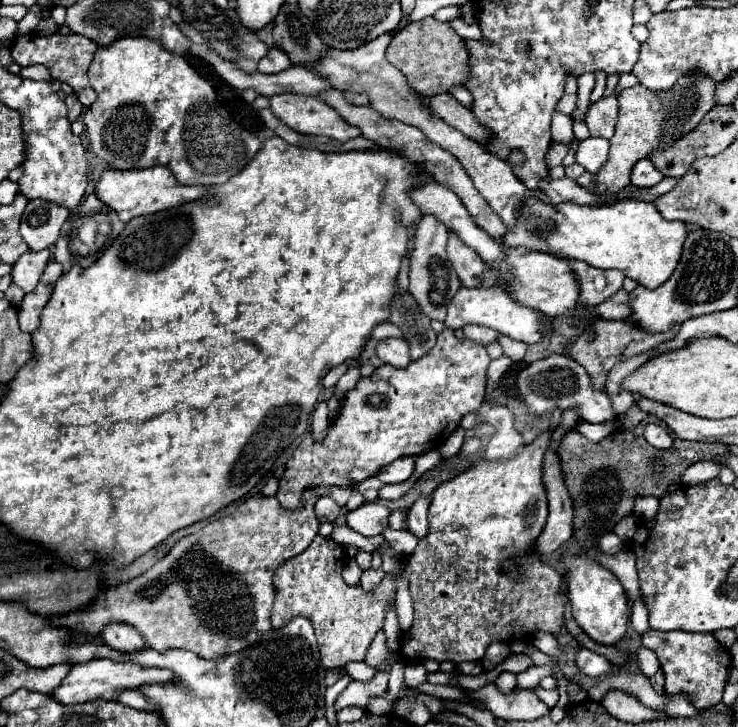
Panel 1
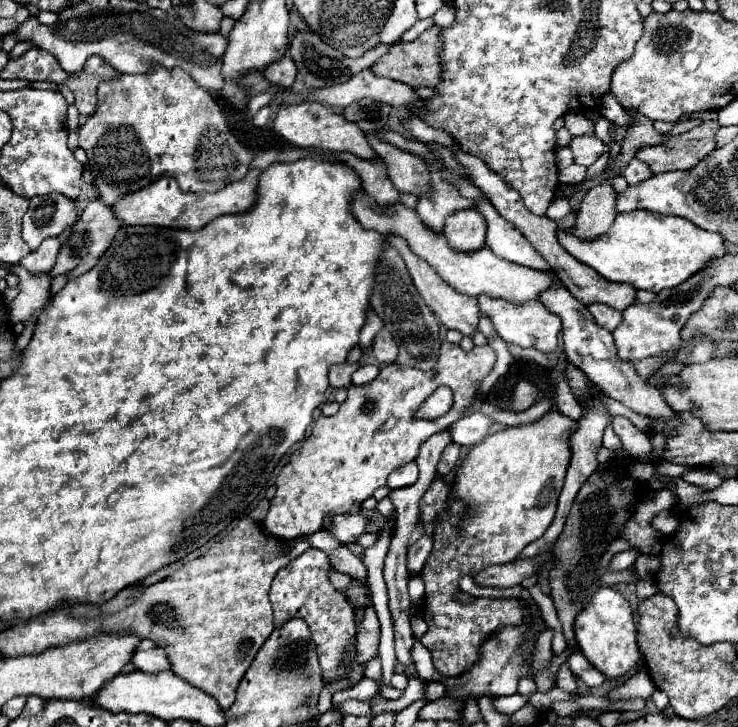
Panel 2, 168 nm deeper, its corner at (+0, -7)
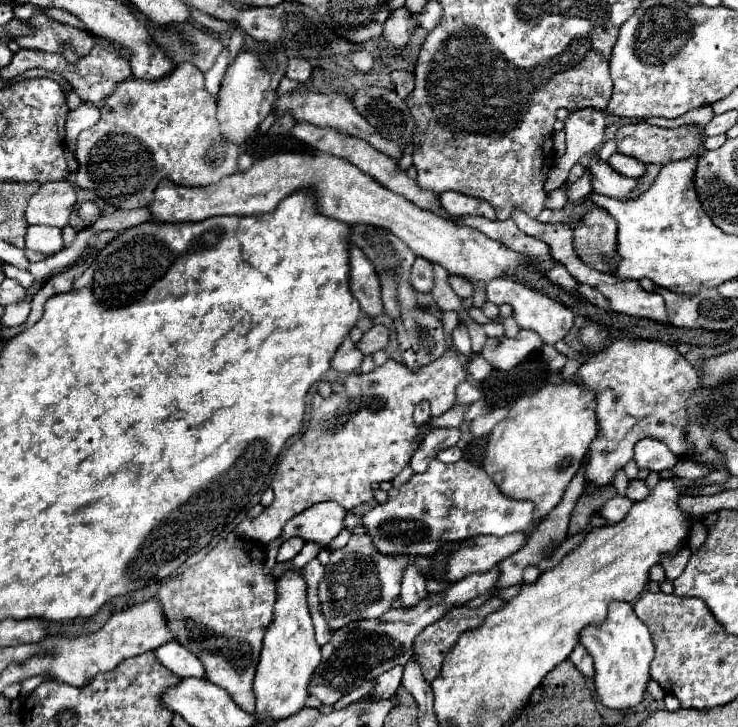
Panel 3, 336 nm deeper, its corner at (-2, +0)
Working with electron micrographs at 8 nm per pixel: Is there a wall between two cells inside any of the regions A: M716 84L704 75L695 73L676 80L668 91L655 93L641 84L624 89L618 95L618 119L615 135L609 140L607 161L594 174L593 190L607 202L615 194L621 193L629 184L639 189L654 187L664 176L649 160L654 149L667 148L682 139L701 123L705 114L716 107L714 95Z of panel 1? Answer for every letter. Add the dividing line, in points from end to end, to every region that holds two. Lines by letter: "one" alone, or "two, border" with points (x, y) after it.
A: two, border (647, 158), (641, 158), (632, 167), (629, 174), (630, 183)

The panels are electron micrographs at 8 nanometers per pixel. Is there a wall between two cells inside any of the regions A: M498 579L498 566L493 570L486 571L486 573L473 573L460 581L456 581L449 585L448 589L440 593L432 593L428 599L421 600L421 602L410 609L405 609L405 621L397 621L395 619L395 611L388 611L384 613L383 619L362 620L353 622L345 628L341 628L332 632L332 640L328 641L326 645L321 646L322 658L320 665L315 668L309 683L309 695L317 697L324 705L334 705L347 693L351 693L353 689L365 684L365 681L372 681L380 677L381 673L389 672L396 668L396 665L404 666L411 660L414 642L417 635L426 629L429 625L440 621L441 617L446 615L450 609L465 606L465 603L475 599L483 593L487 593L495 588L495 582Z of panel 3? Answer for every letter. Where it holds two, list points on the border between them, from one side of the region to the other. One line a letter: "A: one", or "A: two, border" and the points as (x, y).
A: one

